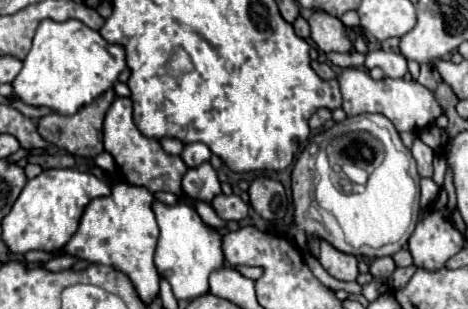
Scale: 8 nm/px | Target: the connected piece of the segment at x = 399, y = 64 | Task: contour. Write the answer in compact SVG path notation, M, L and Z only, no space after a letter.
M371 51L367 55L365 67L367 69L379 67L391 79L399 79L399 77L405 77L405 73L409 73L407 59L403 55L399 55L399 53L385 53L385 51Z

